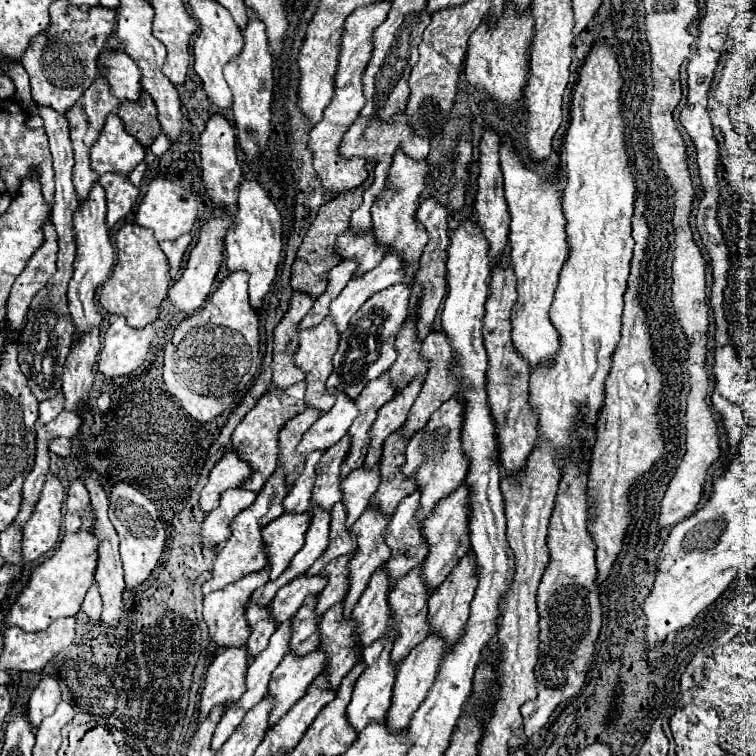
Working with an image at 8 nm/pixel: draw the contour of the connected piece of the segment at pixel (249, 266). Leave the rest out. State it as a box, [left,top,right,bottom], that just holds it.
[224,178,283,310]

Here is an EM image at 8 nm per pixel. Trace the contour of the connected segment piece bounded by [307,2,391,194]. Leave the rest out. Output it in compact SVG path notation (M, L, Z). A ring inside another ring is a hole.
M375 2L371 6L361 6L353 14L349 14L347 20L343 22L339 64L337 64L335 76L333 76L335 94L333 94L329 106L323 112L323 120L309 132L307 148L311 150L311 156L313 156L313 168L317 172L321 186L331 194L349 192L349 190L357 188L359 184L363 184L363 180L367 178L367 170L365 170L367 162L365 160L339 160L337 146L339 146L343 134L355 122L355 118L359 116L359 110L365 104L363 90L361 90L361 74L363 74L363 68L367 66L367 60L369 60L369 54L371 54L371 42L369 40L371 40L373 28L377 28L377 24L385 20L389 6L391 6L391 2Z

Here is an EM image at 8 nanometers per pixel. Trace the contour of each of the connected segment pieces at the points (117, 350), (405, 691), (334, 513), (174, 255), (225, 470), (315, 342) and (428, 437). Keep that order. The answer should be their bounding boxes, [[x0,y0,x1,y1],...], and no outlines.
[[99,316,155,378],[385,636,443,734],[307,504,351,574],[159,234,191,278],[199,452,249,512],[293,320,339,414],[399,396,467,522]]

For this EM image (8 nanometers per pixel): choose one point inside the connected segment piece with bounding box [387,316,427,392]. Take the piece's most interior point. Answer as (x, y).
(407, 367)

